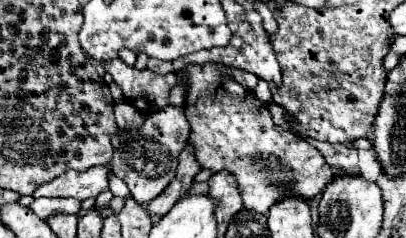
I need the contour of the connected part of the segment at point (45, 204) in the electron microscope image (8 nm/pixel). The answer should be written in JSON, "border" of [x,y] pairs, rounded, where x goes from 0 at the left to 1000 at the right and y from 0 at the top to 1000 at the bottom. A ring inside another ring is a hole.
{"border":[[[86,836],[76,853],[76,878],[86,887],[91,912],[116,920],[131,895],[195,895],[200,878],[200,845],[195,836]]]}

